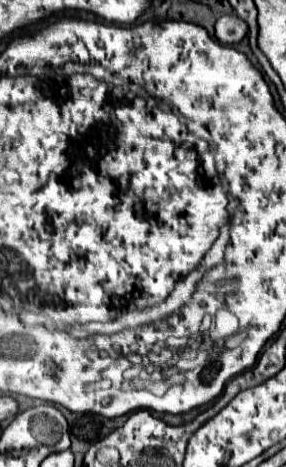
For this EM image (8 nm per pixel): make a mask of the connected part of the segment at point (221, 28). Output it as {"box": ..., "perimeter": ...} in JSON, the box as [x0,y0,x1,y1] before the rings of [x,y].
{"box":[214,16,248,46],"perimeter":[[[220,16],[216,20],[214,28],[216,28],[216,38],[222,44],[230,44],[230,46],[238,44],[246,36],[246,32],[248,32],[246,22],[240,20],[238,16]]]}

